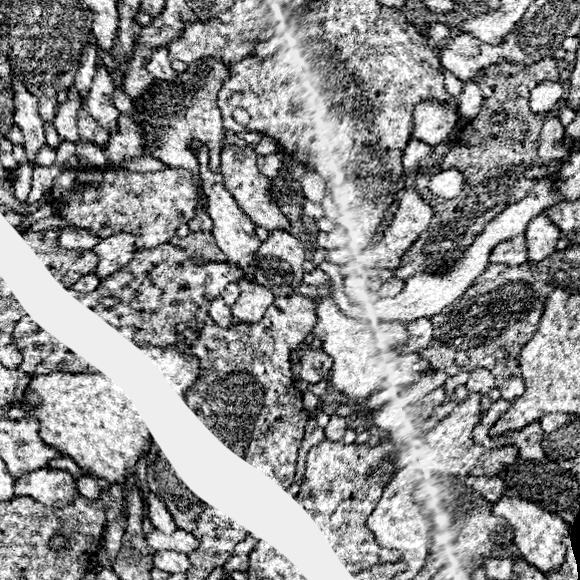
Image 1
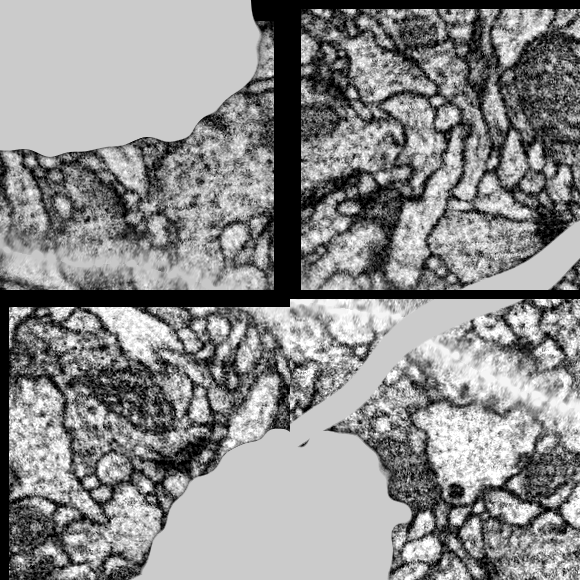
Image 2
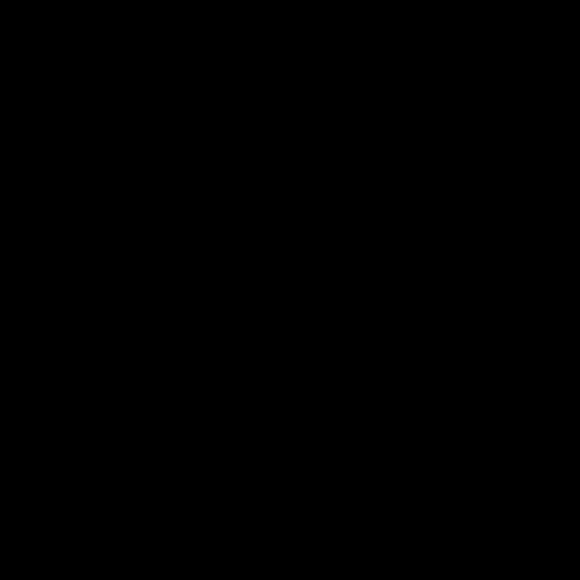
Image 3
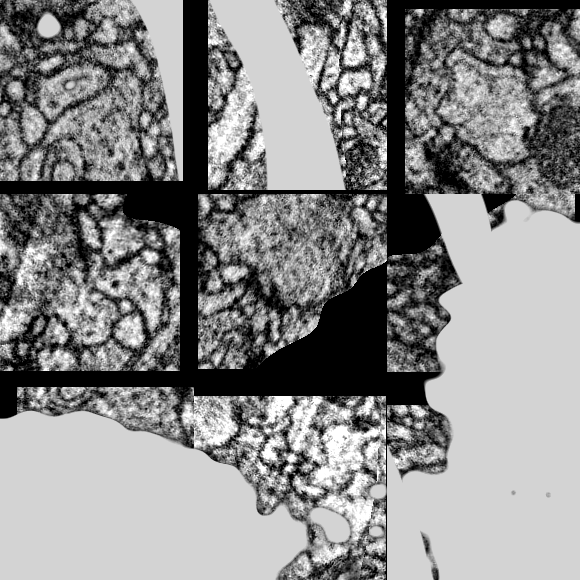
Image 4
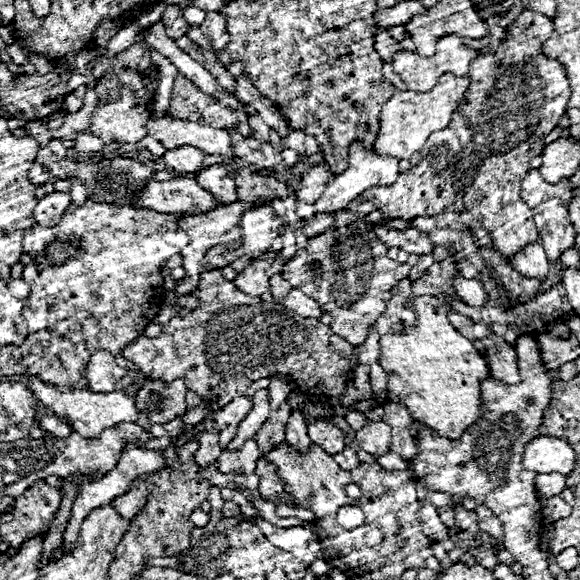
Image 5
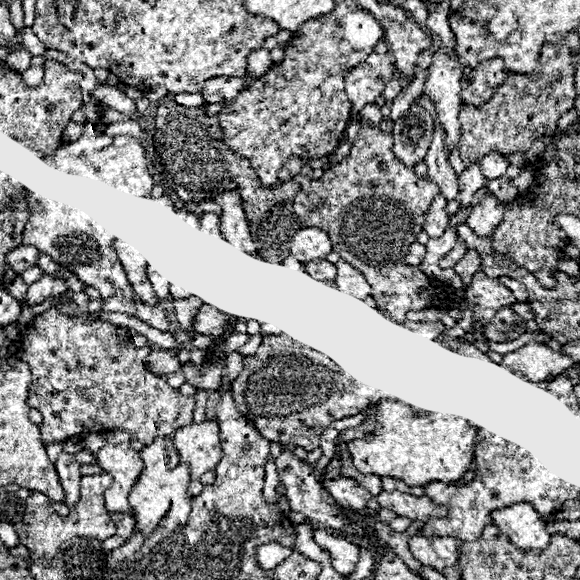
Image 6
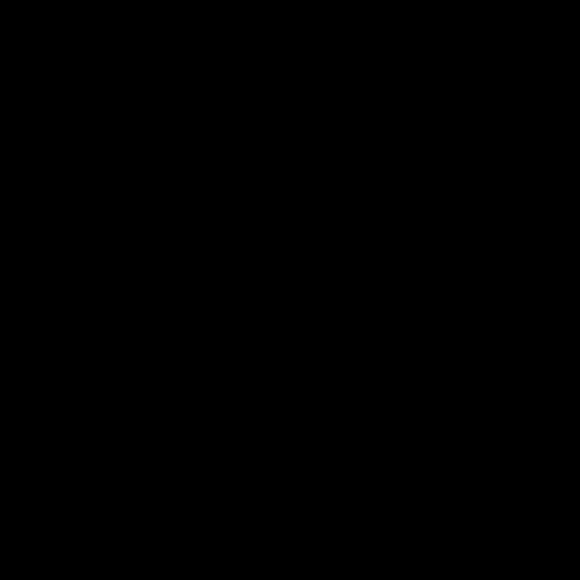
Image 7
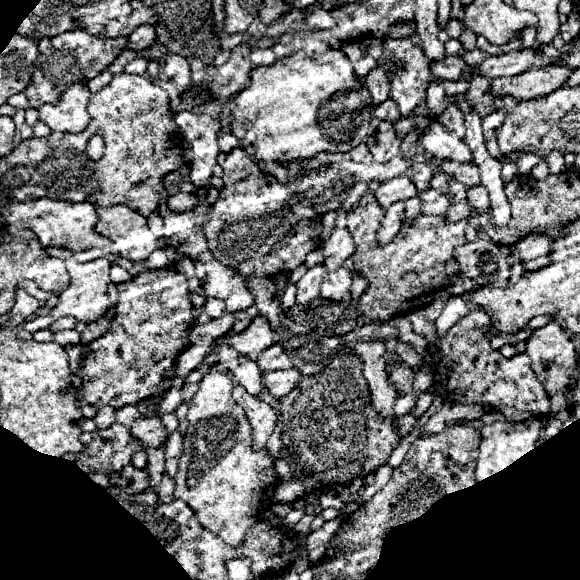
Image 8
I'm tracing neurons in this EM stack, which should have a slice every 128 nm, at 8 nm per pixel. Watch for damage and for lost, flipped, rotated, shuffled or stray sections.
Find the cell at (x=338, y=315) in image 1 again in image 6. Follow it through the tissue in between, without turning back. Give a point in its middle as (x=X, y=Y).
(x=159, y=483)

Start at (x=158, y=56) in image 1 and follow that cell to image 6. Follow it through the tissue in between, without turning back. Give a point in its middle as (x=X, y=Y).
(x=411, y=137)

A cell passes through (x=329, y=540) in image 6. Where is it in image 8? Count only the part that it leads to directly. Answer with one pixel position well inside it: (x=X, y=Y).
(x=175, y=69)

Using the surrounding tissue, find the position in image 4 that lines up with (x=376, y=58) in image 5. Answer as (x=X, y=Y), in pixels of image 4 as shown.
(x=283, y=482)

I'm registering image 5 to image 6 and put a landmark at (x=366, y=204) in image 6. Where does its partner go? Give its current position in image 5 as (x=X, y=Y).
(x=214, y=339)

